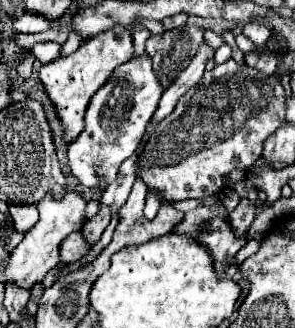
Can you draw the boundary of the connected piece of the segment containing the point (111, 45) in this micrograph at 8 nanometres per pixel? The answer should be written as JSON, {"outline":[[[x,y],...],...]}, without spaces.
{"outline":[[[114,25],[112,29],[102,31],[96,37],[84,39],[74,53],[70,53],[66,57],[58,57],[40,67],[40,71],[38,71],[40,81],[44,83],[48,95],[58,111],[58,117],[62,119],[62,123],[66,127],[66,141],[74,141],[80,135],[80,131],[84,129],[84,113],[86,113],[86,107],[88,107],[92,95],[108,81],[110,73],[118,65],[132,59],[132,55],[134,55],[134,41],[132,41],[130,27]]]}

